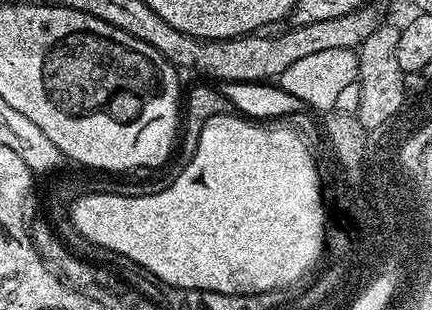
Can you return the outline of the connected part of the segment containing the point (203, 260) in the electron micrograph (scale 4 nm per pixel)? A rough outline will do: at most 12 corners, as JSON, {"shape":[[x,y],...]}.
{"shape":[[212,116],[167,190],[86,192],[83,238],[198,293],[318,267],[290,132]]}

